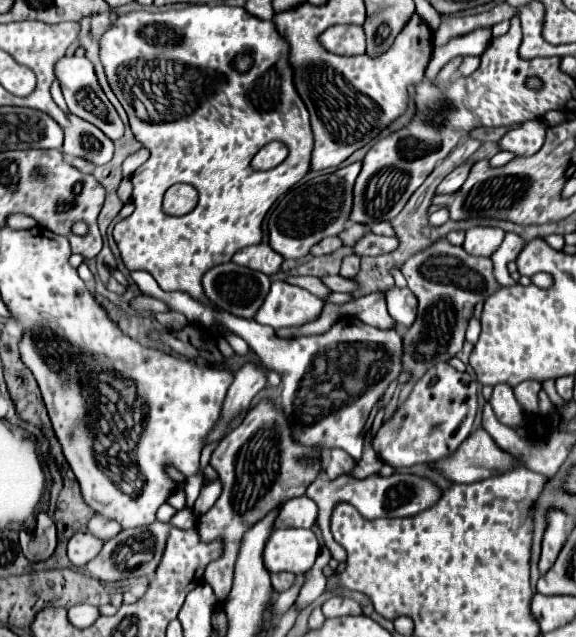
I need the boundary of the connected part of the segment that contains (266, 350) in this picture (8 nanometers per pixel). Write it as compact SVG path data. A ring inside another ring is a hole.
M131 272L129 280L139 288L141 294L165 302L171 312L185 314L191 324L209 328L213 322L221 322L225 328L241 336L261 358L261 362L281 376L281 408L289 420L291 436L297 444L321 450L341 448L355 460L361 458L369 414L389 384L395 382L403 372L403 336L397 328L381 330L353 316L345 316L323 334L281 338L273 328L255 320L203 308L203 304L197 304L185 292L165 292L147 272Z

